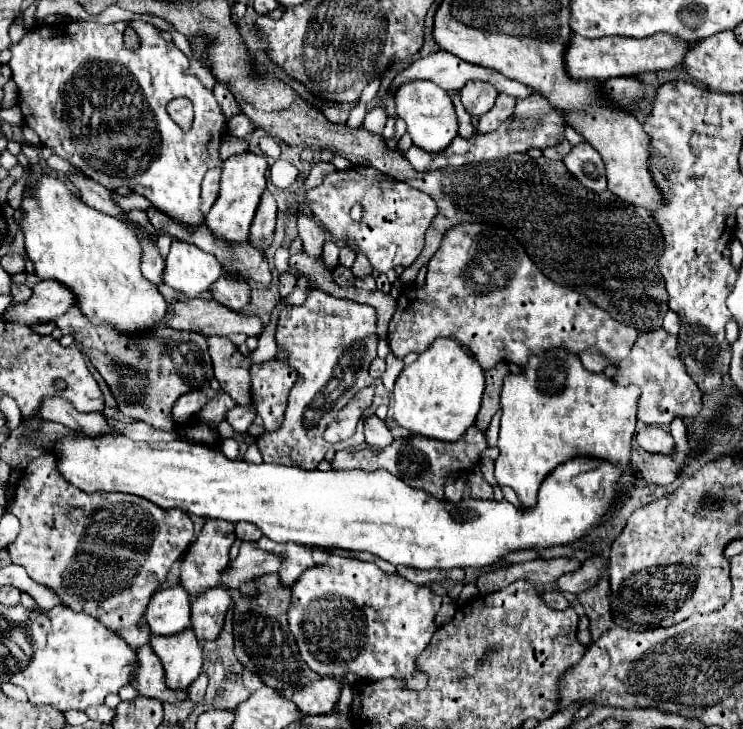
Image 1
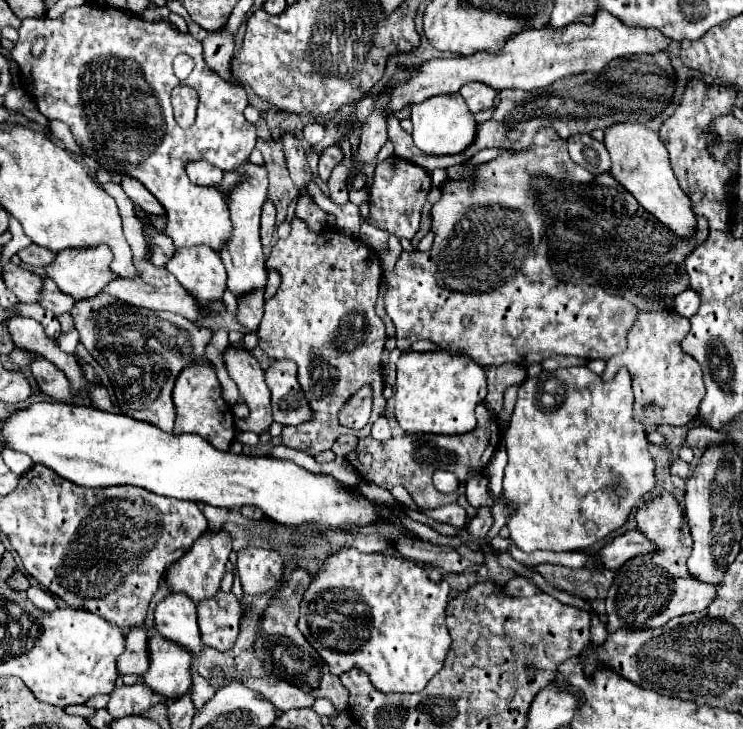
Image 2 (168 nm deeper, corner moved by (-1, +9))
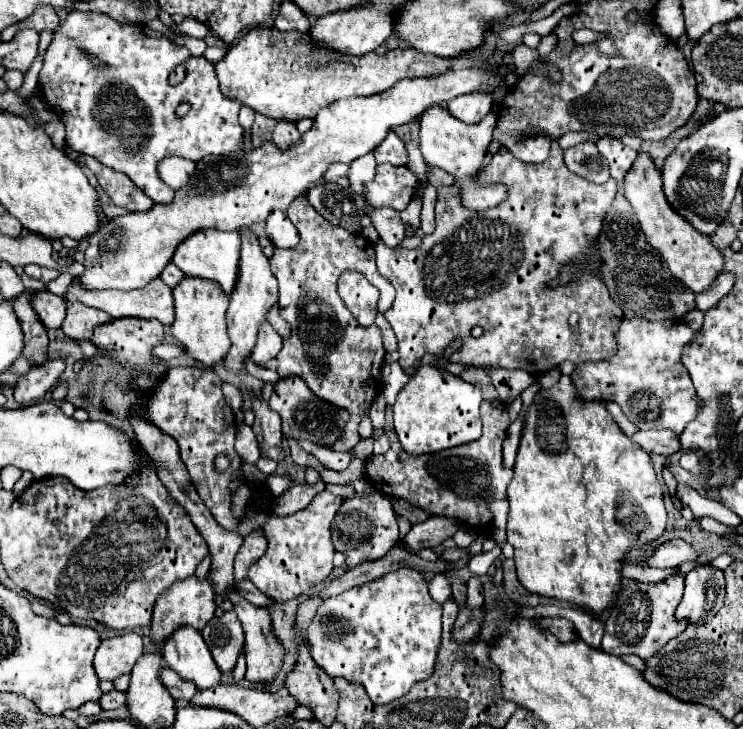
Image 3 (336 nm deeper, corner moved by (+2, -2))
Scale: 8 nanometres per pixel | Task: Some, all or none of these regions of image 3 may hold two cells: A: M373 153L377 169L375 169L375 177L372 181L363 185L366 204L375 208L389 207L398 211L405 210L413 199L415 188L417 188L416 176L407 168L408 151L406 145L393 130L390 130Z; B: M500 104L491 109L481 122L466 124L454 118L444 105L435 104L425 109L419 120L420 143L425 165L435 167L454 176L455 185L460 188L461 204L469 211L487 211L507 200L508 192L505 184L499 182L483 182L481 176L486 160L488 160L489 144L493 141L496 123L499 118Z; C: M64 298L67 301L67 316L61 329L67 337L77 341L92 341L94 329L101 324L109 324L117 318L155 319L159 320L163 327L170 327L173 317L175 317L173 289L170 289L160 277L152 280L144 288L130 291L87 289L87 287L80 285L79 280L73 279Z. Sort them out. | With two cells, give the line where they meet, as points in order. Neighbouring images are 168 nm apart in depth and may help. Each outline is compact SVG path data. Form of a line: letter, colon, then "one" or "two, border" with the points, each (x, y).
A: two, border (377, 165), (384, 162), (394, 165), (406, 165)
B: one
C: two, border (67, 301), (80, 302), (102, 309), (115, 318)

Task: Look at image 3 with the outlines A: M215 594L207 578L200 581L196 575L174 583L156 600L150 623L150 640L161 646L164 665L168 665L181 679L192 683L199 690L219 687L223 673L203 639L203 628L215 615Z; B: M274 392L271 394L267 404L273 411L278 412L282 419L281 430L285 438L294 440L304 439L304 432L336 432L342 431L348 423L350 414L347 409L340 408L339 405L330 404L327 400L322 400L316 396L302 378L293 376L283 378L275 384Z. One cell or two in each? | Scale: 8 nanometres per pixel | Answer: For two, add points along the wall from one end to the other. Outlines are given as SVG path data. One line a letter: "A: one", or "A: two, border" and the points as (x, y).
A: two, border (201, 632), (192, 626), (181, 626), (162, 647)
B: one

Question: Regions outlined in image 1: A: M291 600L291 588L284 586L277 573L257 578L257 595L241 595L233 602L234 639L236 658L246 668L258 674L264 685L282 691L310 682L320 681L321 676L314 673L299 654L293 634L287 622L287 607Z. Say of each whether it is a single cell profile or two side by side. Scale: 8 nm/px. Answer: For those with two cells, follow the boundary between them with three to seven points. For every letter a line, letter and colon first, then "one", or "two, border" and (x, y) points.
A: one

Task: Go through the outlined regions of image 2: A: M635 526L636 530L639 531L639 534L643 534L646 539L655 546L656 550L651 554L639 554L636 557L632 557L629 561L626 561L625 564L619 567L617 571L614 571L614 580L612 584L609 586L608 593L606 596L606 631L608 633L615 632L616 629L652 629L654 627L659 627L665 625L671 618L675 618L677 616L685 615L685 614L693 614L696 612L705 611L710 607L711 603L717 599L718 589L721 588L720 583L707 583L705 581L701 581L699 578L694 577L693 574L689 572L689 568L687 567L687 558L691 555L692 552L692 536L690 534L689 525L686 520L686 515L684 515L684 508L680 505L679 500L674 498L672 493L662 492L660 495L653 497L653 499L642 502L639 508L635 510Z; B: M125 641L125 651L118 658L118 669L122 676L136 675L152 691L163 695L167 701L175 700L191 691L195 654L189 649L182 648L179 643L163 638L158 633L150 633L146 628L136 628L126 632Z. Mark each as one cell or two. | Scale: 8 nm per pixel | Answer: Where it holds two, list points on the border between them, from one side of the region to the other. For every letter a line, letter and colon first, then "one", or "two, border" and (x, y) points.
A: one
B: two, border (149, 632), (147, 643), (150, 660), (148, 667), (142, 674), (142, 678)

